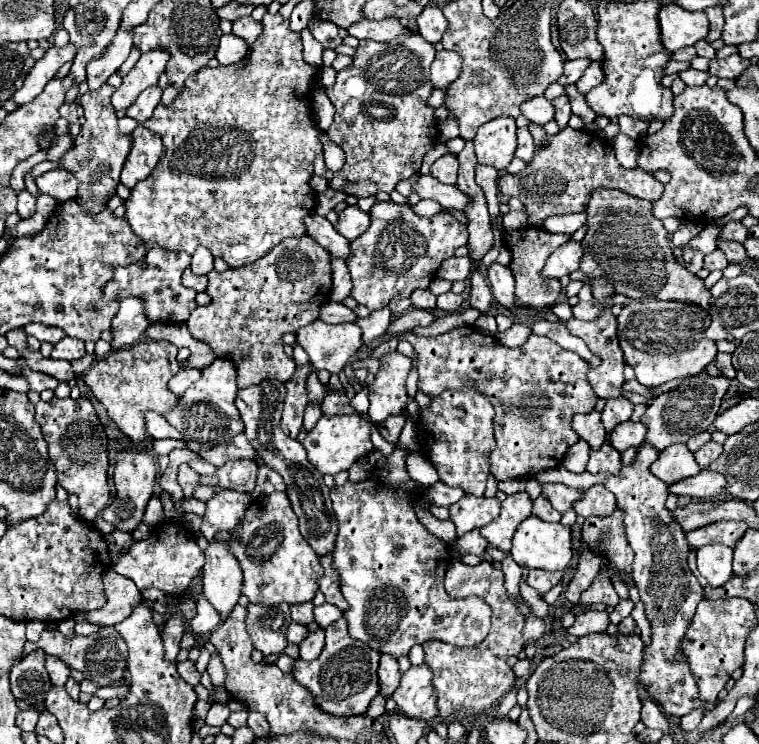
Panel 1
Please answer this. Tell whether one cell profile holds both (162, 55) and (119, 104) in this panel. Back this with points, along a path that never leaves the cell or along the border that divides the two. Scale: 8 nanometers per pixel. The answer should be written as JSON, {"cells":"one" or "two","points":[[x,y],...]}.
{"cells":"one","points":[[143,84]]}

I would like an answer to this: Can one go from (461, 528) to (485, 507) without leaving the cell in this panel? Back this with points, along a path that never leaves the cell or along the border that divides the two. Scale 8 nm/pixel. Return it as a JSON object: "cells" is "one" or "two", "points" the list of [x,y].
{"cells":"one","points":[[473,516]]}

